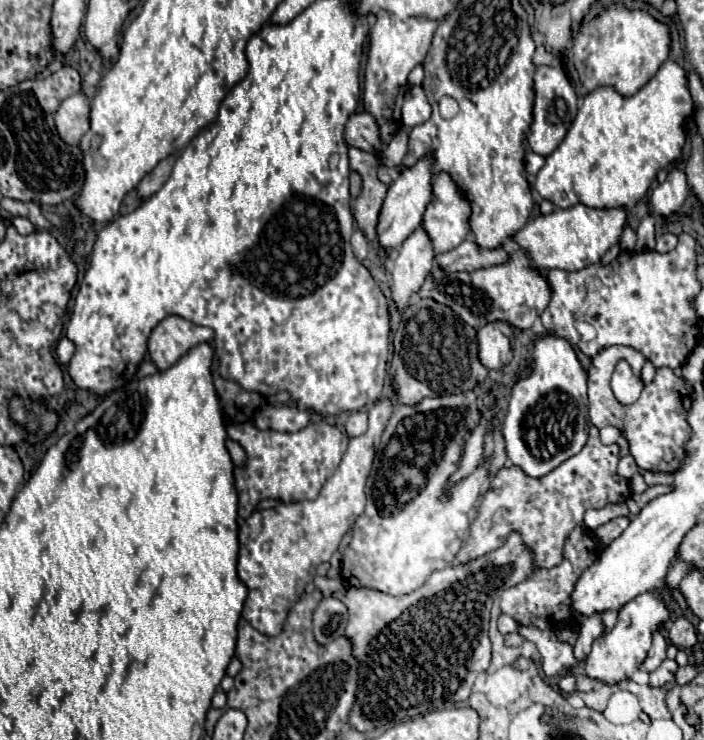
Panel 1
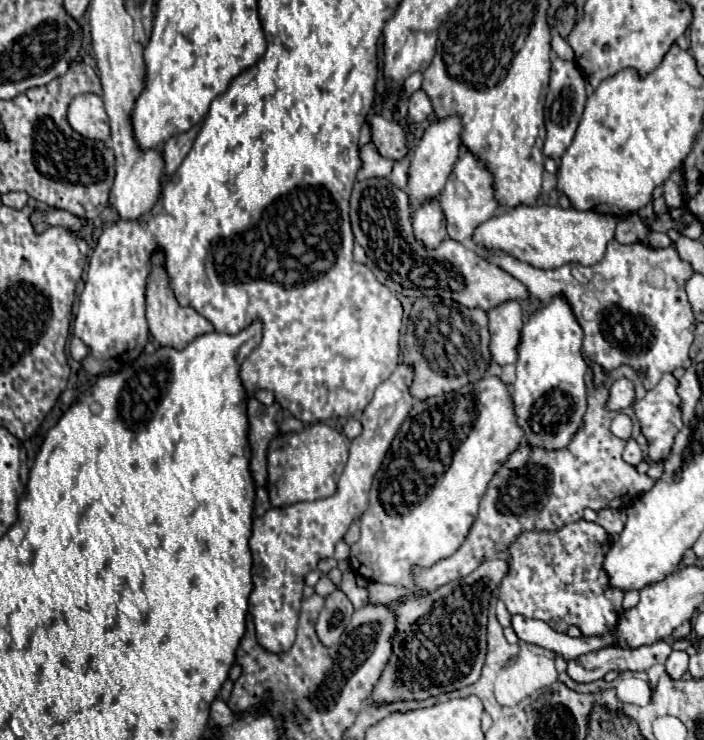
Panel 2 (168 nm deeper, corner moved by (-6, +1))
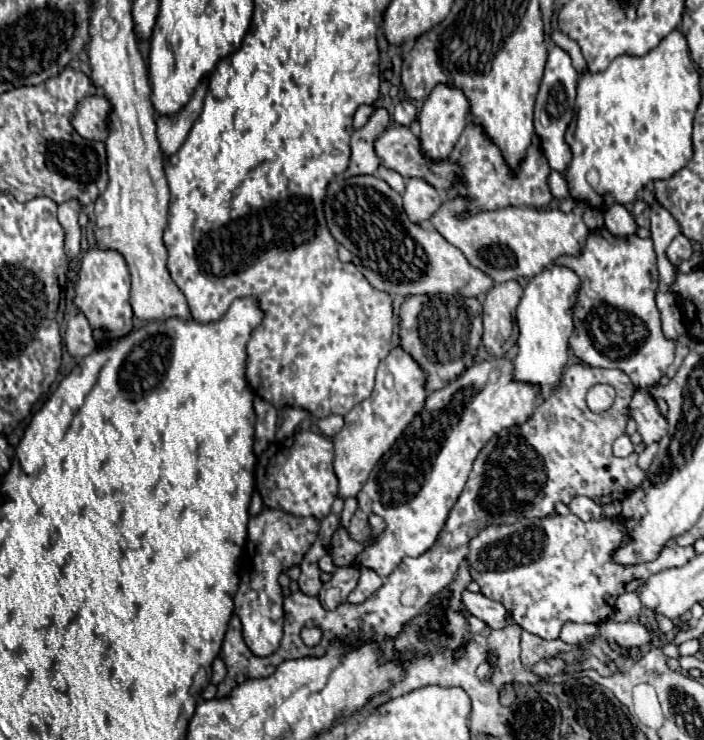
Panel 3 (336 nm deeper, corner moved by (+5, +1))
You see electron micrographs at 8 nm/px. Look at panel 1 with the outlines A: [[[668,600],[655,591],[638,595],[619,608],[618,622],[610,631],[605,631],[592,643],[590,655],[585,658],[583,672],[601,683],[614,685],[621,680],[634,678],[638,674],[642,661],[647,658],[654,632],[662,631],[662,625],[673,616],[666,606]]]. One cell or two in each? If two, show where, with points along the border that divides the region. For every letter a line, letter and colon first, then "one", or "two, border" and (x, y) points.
A: one

